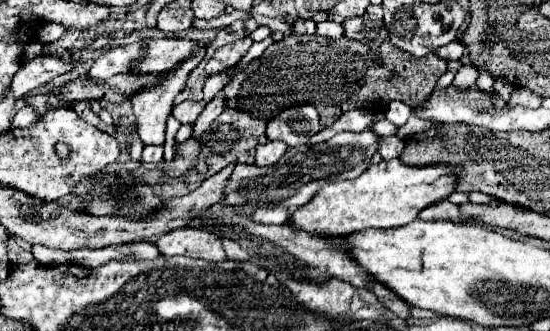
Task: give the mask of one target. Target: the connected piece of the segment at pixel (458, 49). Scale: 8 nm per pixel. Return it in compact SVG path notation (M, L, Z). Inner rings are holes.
M453 41L453 43L449 43L449 45L439 47L439 49L437 49L437 55L439 55L441 59L445 59L445 61L461 59L461 55L463 55L463 45L461 45L459 41Z

